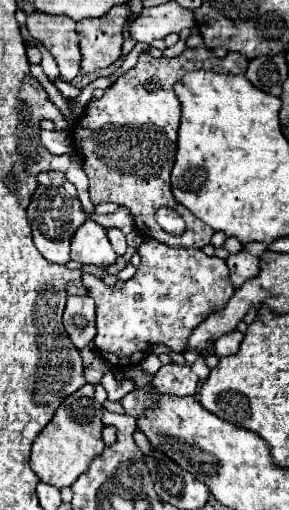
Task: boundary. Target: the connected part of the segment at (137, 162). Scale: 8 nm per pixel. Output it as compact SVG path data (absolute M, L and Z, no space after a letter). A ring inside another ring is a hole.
M188 47L174 59L154 59L152 55L142 53L136 67L118 77L116 83L104 91L102 99L92 99L86 105L84 115L72 131L74 145L80 155L84 155L84 173L90 181L88 191L92 203L98 205L110 201L128 207L136 221L136 229L142 235L154 237L170 247L202 249L208 245L214 231L206 223L200 223L200 219L196 219L190 211L184 211L184 207L172 199L170 191L170 171L176 159L176 133L180 123L180 101L172 87L182 75L194 69L238 75L246 73L248 63L248 57L242 53L228 53L220 59L204 47ZM160 207L174 209L186 221L184 235L174 237L160 229L154 219L154 213Z

